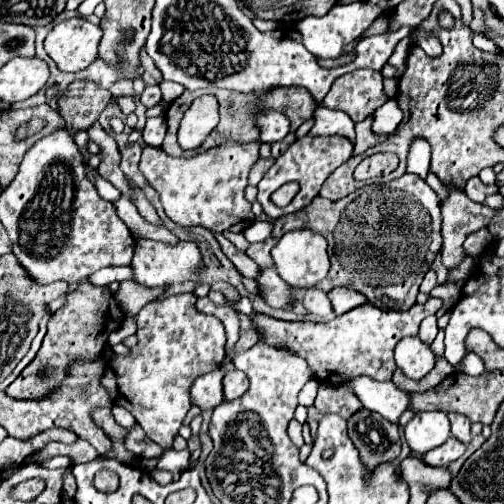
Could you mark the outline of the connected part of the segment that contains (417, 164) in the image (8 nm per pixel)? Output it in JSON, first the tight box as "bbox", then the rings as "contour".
{"bbox":[407,136,431,178],"contour":[[[415,136],[411,140],[407,154],[407,172],[415,172],[421,178],[425,178],[429,172],[429,164],[431,164],[431,144],[425,138]]]}

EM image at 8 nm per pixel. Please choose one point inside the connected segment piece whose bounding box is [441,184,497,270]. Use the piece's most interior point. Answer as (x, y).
(461, 216)

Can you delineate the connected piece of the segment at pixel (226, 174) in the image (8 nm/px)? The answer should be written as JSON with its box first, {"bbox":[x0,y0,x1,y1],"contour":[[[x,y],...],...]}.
{"bbox":[139,138,259,232],"contour":[[[227,138],[215,148],[195,154],[193,158],[173,158],[157,146],[145,146],[139,168],[147,182],[159,192],[165,214],[181,226],[203,226],[215,232],[239,232],[253,224],[255,214],[243,192],[247,174],[259,160],[259,142],[235,142]]]}

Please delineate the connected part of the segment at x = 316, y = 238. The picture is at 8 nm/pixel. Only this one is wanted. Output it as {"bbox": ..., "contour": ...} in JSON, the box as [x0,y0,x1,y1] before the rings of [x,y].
{"bbox":[271,230,331,290],"contour":[[[293,230],[289,234],[285,234],[277,246],[271,250],[273,260],[275,260],[275,268],[277,274],[289,284],[293,286],[293,290],[299,288],[313,288],[317,282],[321,282],[331,264],[329,264],[329,256],[327,256],[327,240],[313,230]]]}

